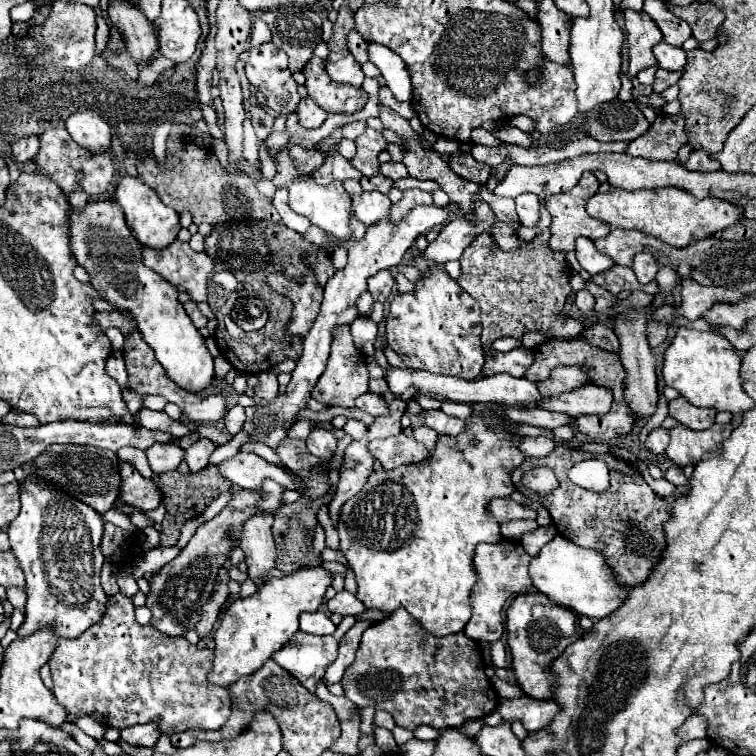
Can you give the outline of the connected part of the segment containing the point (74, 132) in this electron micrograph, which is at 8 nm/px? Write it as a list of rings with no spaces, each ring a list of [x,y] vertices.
[[[84,110],[68,116],[66,130],[80,146],[88,148],[92,154],[98,154],[110,146],[110,126],[96,112]]]

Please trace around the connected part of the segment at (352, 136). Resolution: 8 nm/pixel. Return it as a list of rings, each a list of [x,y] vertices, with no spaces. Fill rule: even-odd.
[[[354,121],[349,123],[342,129],[343,137],[354,141],[362,134],[366,127],[367,124],[365,121]]]

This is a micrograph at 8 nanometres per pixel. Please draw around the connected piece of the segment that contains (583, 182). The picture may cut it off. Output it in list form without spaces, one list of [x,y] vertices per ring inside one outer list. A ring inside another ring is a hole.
[[[582,174],[580,182],[578,182],[572,190],[562,192],[562,194],[556,194],[556,196],[550,196],[550,198],[544,200],[544,206],[546,206],[546,210],[548,210],[550,216],[552,216],[552,226],[550,226],[550,232],[552,232],[550,248],[552,248],[552,250],[556,250],[556,252],[560,252],[560,250],[562,250],[562,252],[570,252],[570,250],[574,250],[574,242],[576,242],[576,238],[580,238],[580,236],[586,236],[586,238],[590,238],[590,240],[608,236],[610,226],[604,224],[604,222],[598,222],[598,220],[590,218],[590,216],[586,214],[586,210],[584,210],[588,198],[598,192],[598,186],[600,186],[600,184],[598,184],[598,180],[596,180],[594,174]]]

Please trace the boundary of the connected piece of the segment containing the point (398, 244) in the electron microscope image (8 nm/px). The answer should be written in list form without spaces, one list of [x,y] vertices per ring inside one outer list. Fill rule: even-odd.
[[[420,206],[420,208],[414,208],[408,214],[408,218],[402,220],[398,225],[392,224],[390,220],[382,220],[382,222],[370,226],[366,230],[366,236],[360,242],[352,242],[348,246],[348,264],[346,264],[346,268],[338,270],[324,286],[322,308],[320,308],[318,318],[314,320],[310,332],[304,336],[304,350],[300,354],[300,358],[296,360],[296,368],[292,372],[292,380],[290,380],[286,392],[278,394],[270,402],[260,400],[258,404],[246,408],[246,422],[242,426],[242,432],[248,432],[252,442],[262,440],[266,446],[276,448],[276,444],[280,444],[280,440],[284,440],[284,436],[288,434],[286,422],[296,420],[296,416],[306,408],[306,402],[310,400],[310,392],[316,386],[316,380],[324,372],[324,364],[330,356],[330,348],[332,348],[332,340],[334,340],[334,330],[338,326],[350,326],[358,318],[356,300],[360,298],[362,292],[366,292],[366,278],[370,278],[372,274],[376,274],[384,268],[398,266],[402,262],[406,250],[412,246],[412,242],[420,234],[426,234],[428,230],[432,230],[436,224],[442,224],[446,220],[446,216],[448,216],[446,208]]]

